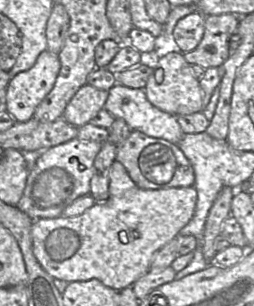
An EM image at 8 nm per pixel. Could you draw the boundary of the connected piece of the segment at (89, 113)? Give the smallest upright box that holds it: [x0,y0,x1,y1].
[62,83,109,128]

